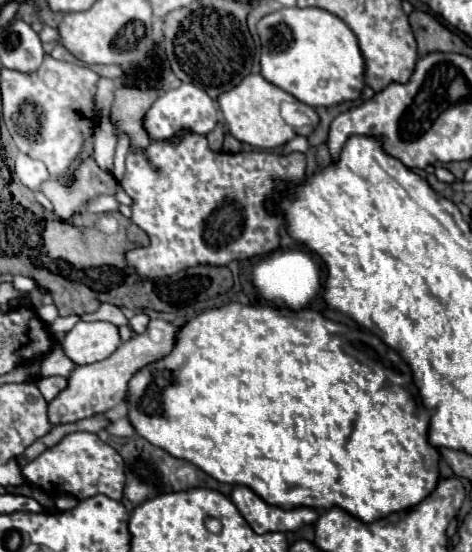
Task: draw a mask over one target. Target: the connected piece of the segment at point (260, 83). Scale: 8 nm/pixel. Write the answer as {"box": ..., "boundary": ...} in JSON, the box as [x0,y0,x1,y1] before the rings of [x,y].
{"box":[217,75,319,149],"boundary":[[[247,75],[237,87],[223,93],[217,99],[217,105],[219,105],[219,109],[223,113],[223,119],[225,119],[229,131],[231,131],[231,135],[235,139],[239,139],[241,143],[247,143],[247,145],[251,145],[255,149],[277,149],[277,147],[289,143],[297,135],[297,131],[293,127],[289,127],[281,117],[279,109],[281,109],[283,101],[297,103],[303,111],[307,111],[307,115],[313,119],[313,123],[319,123],[319,117],[317,117],[317,113],[313,109],[305,107],[293,95],[289,95],[283,89],[279,89],[277,85],[269,83],[261,75]]]}

